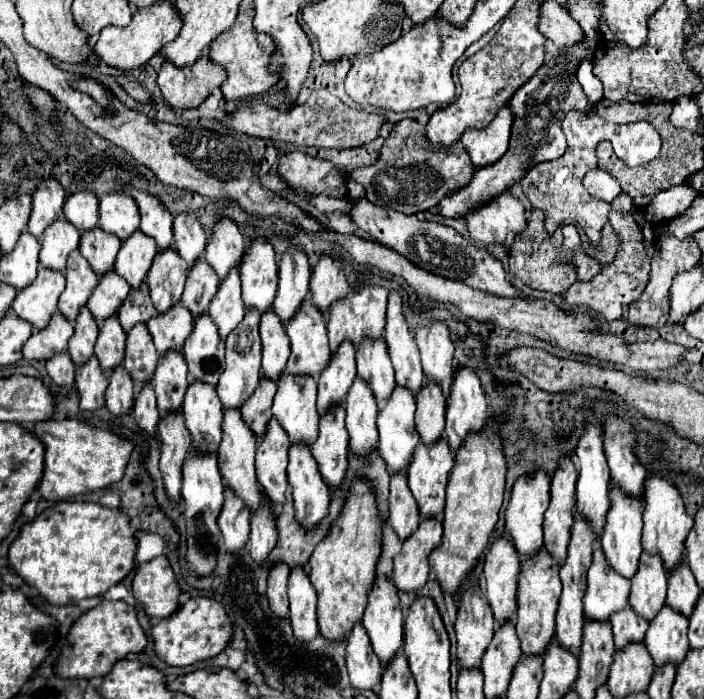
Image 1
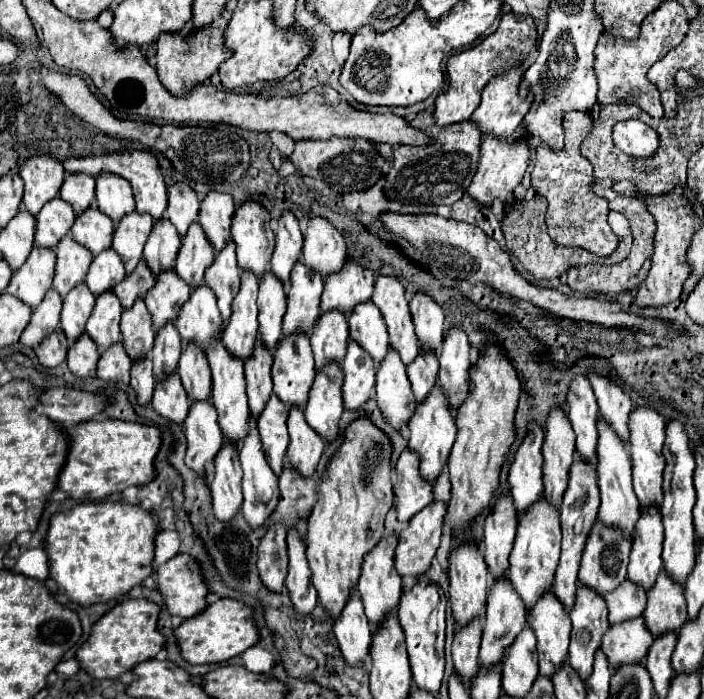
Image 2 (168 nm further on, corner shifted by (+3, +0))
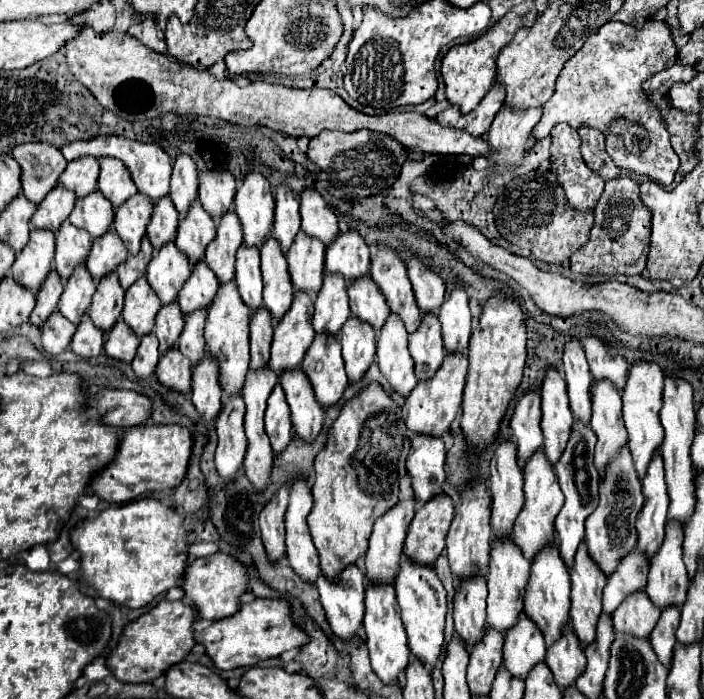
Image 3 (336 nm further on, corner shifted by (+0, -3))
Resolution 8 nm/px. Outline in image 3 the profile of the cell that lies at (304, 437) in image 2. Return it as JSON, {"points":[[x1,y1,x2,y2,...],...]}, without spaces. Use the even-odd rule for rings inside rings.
{"points":[[286,369,280,373,280,385,290,405,296,435,302,437,304,441,314,441,314,437,322,429,324,411,314,397,310,379,302,369]]}

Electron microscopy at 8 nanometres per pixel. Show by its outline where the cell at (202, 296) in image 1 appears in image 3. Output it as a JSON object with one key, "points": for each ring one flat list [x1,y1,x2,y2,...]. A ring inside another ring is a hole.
{"points":[[194,199,190,203,190,211,178,223,174,243,188,255,190,263,196,263,198,259,202,259,208,243,214,239,214,233,216,221,204,211,202,203]]}

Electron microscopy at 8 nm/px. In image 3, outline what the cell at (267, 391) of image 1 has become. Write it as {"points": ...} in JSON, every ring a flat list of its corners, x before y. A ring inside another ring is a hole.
{"points":[[260,307,252,313,250,319,250,367,258,369,268,363,270,345,272,345,272,315,266,307]]}

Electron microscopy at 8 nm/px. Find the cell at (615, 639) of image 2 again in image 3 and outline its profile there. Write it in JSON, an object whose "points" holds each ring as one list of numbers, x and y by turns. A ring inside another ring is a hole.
{"points":[[644,589,630,593,616,609,616,617,612,613,614,631,630,633,636,637,648,637,650,631,654,629,658,617,660,617,660,611,658,611,658,607,652,605,652,601]]}

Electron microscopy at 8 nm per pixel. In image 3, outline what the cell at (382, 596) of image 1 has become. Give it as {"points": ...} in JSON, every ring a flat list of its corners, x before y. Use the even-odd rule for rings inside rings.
{"points":[[412,495,410,499,396,503,376,519,370,537,370,549,366,555,366,577,370,581,394,581,402,561,406,531,414,517,414,507,416,499]]}

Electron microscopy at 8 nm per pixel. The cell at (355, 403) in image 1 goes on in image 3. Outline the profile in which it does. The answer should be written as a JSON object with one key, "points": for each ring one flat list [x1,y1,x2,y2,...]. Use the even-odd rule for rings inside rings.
{"points":[[350,317,340,329,340,345,348,379,356,383,376,357,376,331,370,323]]}

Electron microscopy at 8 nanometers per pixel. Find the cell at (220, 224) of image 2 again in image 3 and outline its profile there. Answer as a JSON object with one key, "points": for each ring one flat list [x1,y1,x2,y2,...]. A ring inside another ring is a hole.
{"points":[[218,169,202,171,198,199,214,219,222,217,232,207,234,193,236,193,236,181,230,171,218,171]]}

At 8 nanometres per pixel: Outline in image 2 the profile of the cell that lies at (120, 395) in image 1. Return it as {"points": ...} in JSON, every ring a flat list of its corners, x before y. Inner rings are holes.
{"points":[[113,344,111,348,101,354,99,364,97,364,97,376,103,378,105,382,121,382,129,384,129,370,131,370,131,360,123,352,123,344]]}

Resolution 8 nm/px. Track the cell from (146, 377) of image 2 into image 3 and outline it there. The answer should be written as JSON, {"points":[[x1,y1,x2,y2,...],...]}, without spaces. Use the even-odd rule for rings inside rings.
{"points":[[154,333,144,335,144,337,140,339,136,357,134,357,134,361,132,361,134,373,136,373,140,379,146,379,148,375,154,373,158,359,160,359,160,353,158,353,158,339,156,339,156,335,154,335]]}

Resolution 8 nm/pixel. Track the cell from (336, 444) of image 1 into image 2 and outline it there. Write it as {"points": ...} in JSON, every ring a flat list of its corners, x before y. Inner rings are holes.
{"points":[[327,368,327,372,319,372,315,378,315,388,311,388,307,408,303,408,307,424,325,442,333,442,339,436,339,418,343,414,341,384,341,368]]}

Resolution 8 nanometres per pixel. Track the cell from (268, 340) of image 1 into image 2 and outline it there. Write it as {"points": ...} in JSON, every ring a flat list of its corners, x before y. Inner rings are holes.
{"points":[[267,272,263,280,259,280,259,338,263,346,273,352,281,340,281,320,287,306,287,296,279,280]]}

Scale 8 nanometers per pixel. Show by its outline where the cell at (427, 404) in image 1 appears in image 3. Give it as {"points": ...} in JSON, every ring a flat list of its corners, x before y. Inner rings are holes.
{"points":[[422,313,418,329,410,335,410,353,416,363,416,377,428,379,444,359,440,321,434,313]]}

